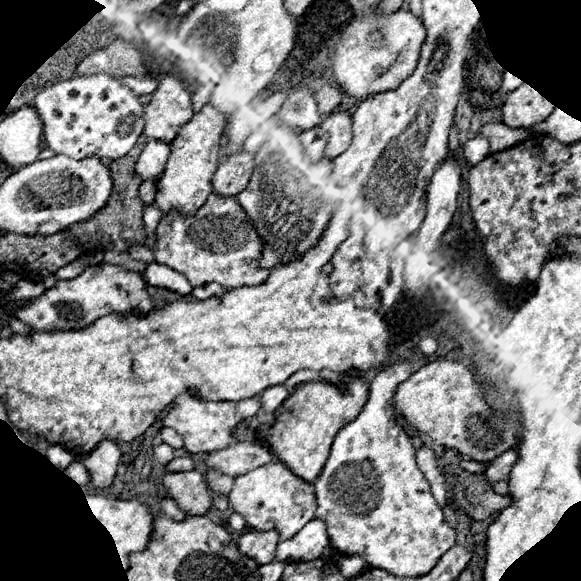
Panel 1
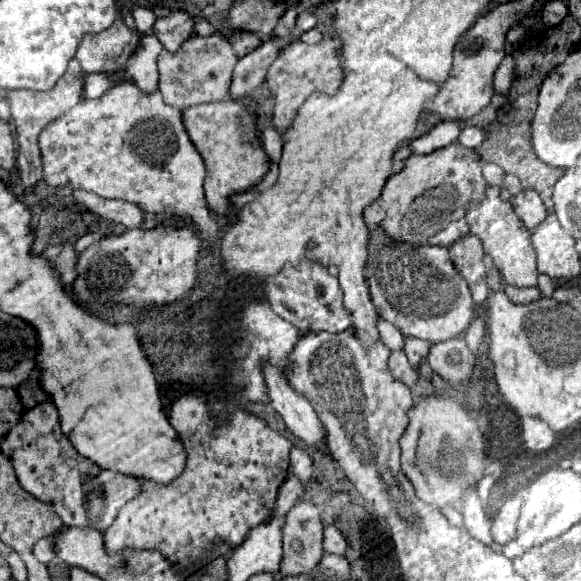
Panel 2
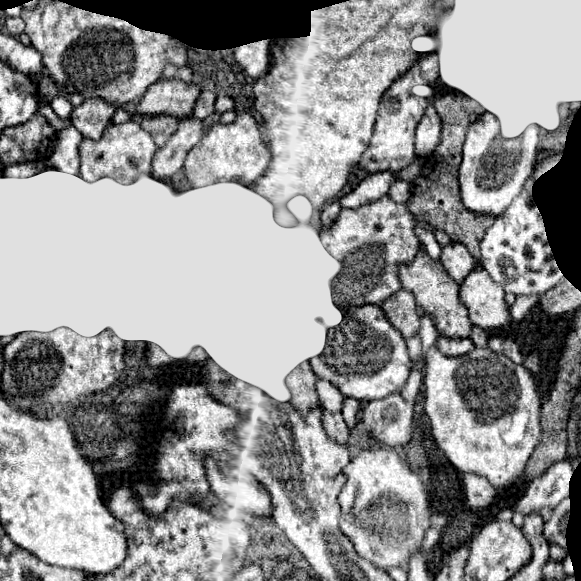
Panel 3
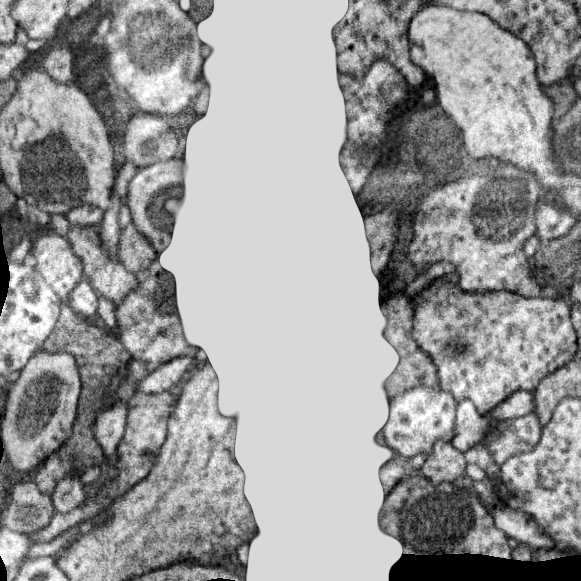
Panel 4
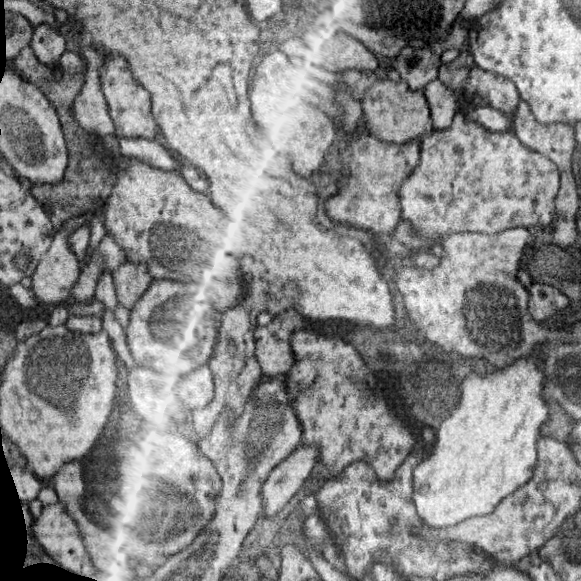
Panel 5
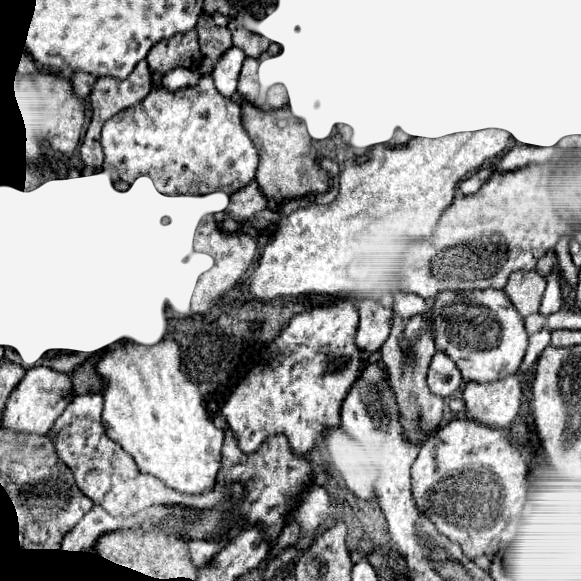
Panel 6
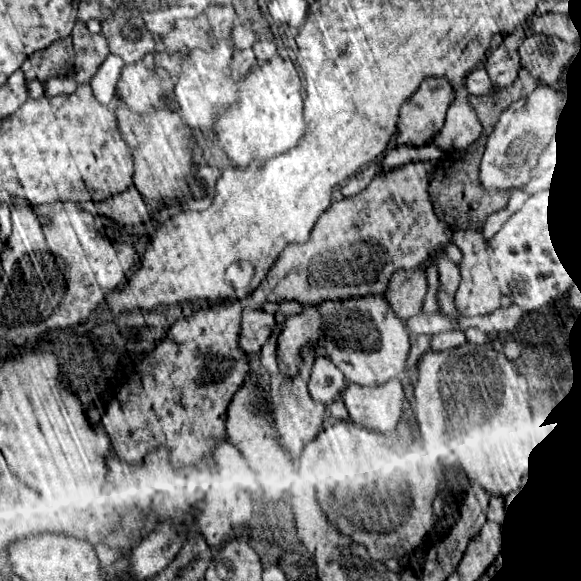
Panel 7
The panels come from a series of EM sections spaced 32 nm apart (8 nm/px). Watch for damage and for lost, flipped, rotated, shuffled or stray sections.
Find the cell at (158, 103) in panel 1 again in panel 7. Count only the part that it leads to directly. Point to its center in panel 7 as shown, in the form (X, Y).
(479, 294)

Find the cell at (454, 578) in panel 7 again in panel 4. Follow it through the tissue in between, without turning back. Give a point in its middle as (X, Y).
(42, 6)

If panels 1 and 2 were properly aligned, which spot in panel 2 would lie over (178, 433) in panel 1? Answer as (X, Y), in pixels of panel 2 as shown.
(310, 45)

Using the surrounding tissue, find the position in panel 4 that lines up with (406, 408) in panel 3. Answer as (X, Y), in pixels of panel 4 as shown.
(133, 152)

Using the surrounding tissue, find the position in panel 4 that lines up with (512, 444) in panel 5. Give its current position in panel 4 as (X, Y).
(510, 81)

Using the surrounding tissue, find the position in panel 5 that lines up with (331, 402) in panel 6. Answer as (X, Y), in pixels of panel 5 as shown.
(307, 426)

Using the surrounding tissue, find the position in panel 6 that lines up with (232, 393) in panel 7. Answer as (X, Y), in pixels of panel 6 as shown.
(350, 387)

